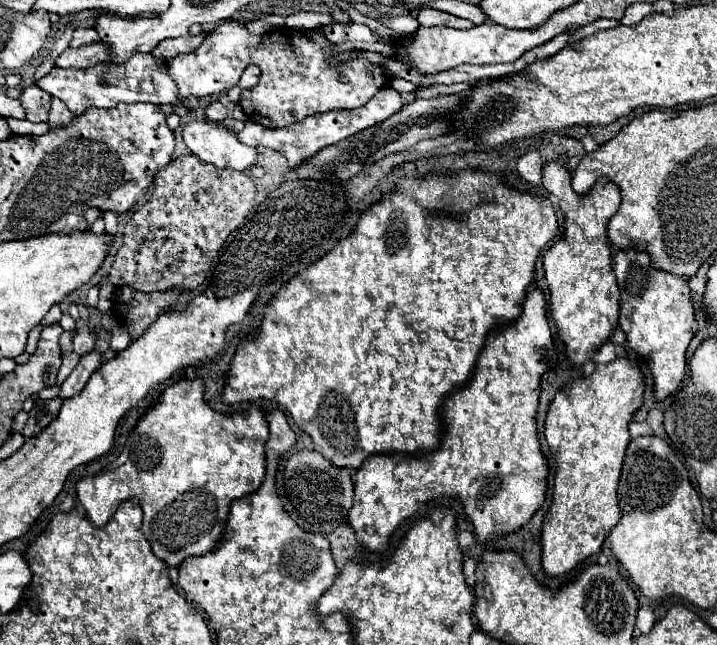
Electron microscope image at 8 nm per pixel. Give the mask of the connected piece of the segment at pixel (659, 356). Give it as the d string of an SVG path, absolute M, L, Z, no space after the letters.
M621 249L613 255L613 273L621 291L619 327L627 333L627 347L643 357L655 377L655 397L661 401L677 391L685 375L685 351L695 335L697 321L687 279L655 269L649 253Z

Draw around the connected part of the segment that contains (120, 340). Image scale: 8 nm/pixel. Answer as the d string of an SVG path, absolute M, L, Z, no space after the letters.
M117 325L117 327L113 329L113 333L111 333L109 349L111 349L113 353L119 353L119 351L123 351L127 345L129 345L129 333L127 333L127 329L125 329L123 325Z

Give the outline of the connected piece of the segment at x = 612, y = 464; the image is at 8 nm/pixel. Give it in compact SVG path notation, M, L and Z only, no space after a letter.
M625 357L615 359L615 363L597 365L591 377L581 377L575 383L561 389L549 405L545 421L545 439L557 461L557 475L553 487L553 503L545 515L541 543L543 543L543 569L547 575L563 575L575 569L581 561L601 551L601 545L613 525L621 517L617 483L625 457L625 449L631 441L627 425L631 423L635 411L643 405L645 375L639 363Z

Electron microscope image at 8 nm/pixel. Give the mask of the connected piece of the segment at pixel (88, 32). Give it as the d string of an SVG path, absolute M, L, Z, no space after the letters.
M87 27L87 29L75 29L73 39L71 39L71 47L77 49L77 47L89 45L89 43L97 43L97 41L101 41L101 39L99 39L99 35L97 35L95 29L91 29L91 27Z

